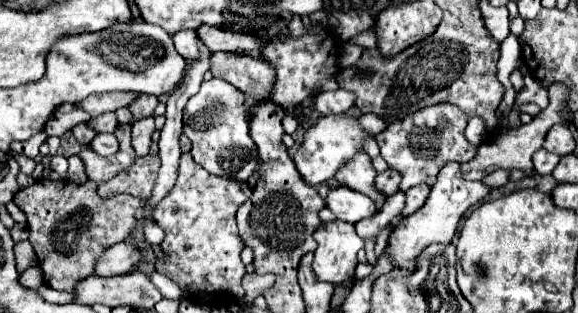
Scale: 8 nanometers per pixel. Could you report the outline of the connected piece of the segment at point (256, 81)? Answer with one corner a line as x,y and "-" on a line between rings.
213,53
211,73
225,79
253,101
271,99
271,83
275,83
275,69
267,61
249,55
233,57
233,53

